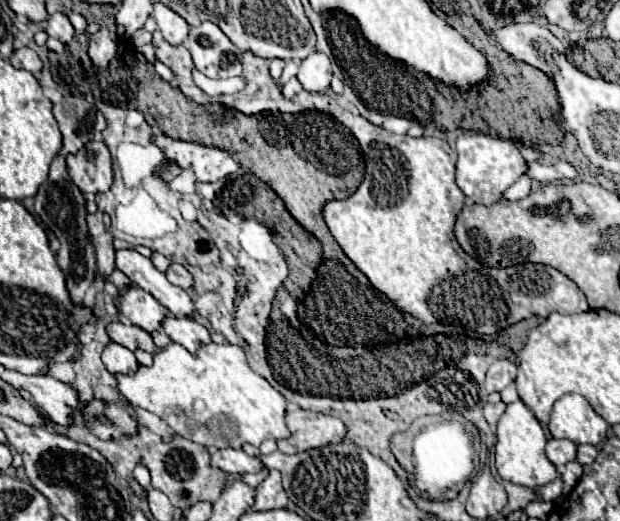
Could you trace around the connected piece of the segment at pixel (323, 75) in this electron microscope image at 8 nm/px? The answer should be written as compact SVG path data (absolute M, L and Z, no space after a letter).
M314 51L308 59L301 62L298 81L310 93L322 93L330 87L332 81L332 65L330 58L324 53Z

